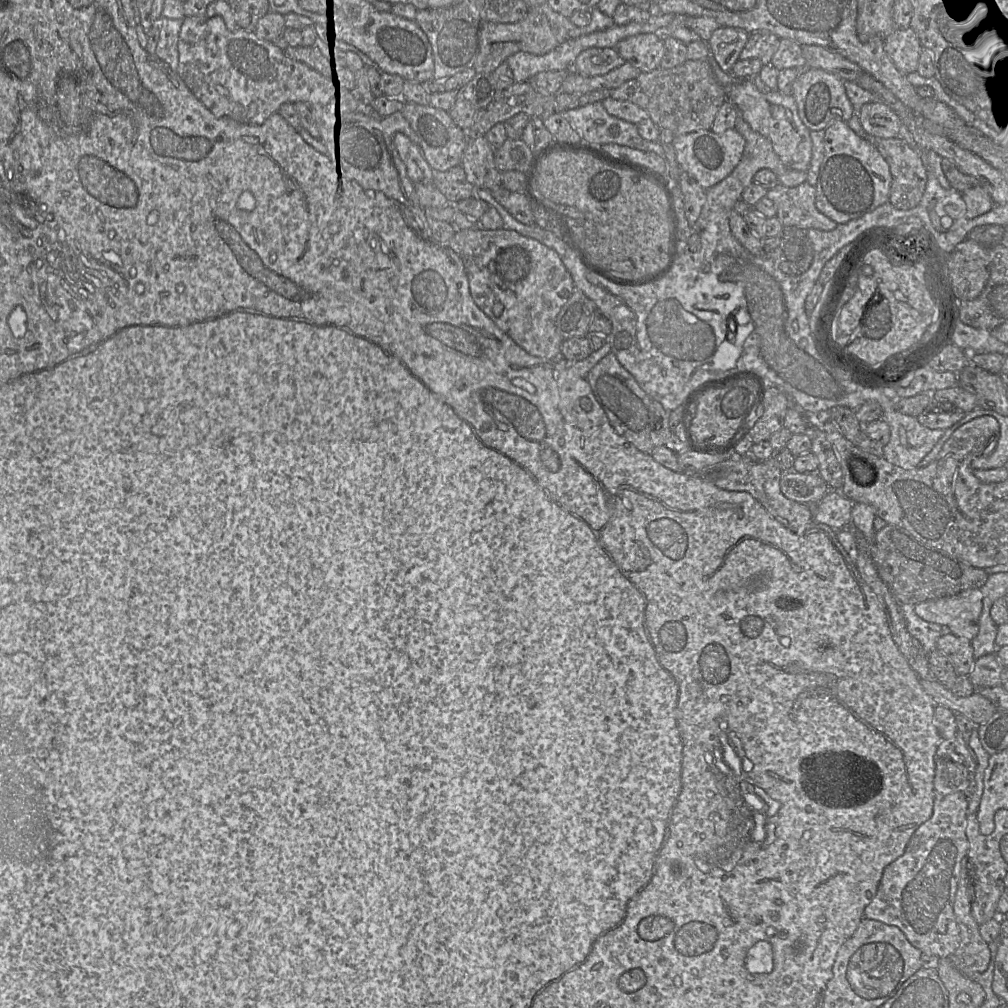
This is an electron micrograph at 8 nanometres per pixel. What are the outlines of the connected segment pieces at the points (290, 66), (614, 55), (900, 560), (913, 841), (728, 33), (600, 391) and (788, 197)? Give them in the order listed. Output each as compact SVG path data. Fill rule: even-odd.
M185 16L178 38L178 75L193 95L216 117L228 117L237 122L259 125L276 113L284 103L305 103L320 132L319 140L327 149L330 161L337 164L335 126L350 111L359 107L359 88L349 88L313 70L303 62L289 58L273 42L257 37L252 31L230 31L220 16Z
M588 48L577 56L572 70L582 76L600 76L624 63L615 48Z
M887 524L876 531L872 543L858 534L858 550L867 552L871 556L880 578L887 584L900 604L915 605L953 596L968 589L980 589L989 577L985 569L957 559L894 524Z
M934 789L933 814L912 835L899 858L883 872L876 896L864 910L864 918L898 927L908 941L923 954L950 958L960 943L960 930L954 914L954 900L959 883L961 862L969 850L966 836L969 799L965 792L944 793Z
M720 27L714 31L708 41L710 54L725 73L732 73L749 37L750 34L740 28Z
M612 352L601 359L585 378L613 429L638 450L651 454L655 447L651 432L656 426L653 399L639 386L635 378L619 363Z
M807 181L795 187L779 183L768 189L766 197L774 203L784 227L831 231L838 225L816 208L816 188Z

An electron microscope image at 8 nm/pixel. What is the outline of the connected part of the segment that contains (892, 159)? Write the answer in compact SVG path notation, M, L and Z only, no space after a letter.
M868 136L865 139L872 142L874 147L879 151L890 167L892 183L890 187L889 202L895 208L900 210L909 210L915 208L922 200L927 184L927 170L922 162L922 159L920 158L920 151L918 149L911 148L905 141L899 138L883 139L871 138Z

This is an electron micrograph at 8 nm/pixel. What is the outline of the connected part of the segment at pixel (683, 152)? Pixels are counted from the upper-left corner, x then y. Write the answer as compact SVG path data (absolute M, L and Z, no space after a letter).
M728 129L721 134L700 130L675 136L674 148L681 171L690 174L704 189L709 189L725 179L738 165L745 148L745 139L736 129Z

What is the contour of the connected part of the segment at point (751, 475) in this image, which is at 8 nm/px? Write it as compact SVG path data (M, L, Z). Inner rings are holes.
M732 454L722 462L703 468L698 476L724 490L748 492L787 528L804 527L814 520L813 512L809 505L791 500L782 493L780 488L782 474L781 464L772 457L765 461L757 461L750 455Z

